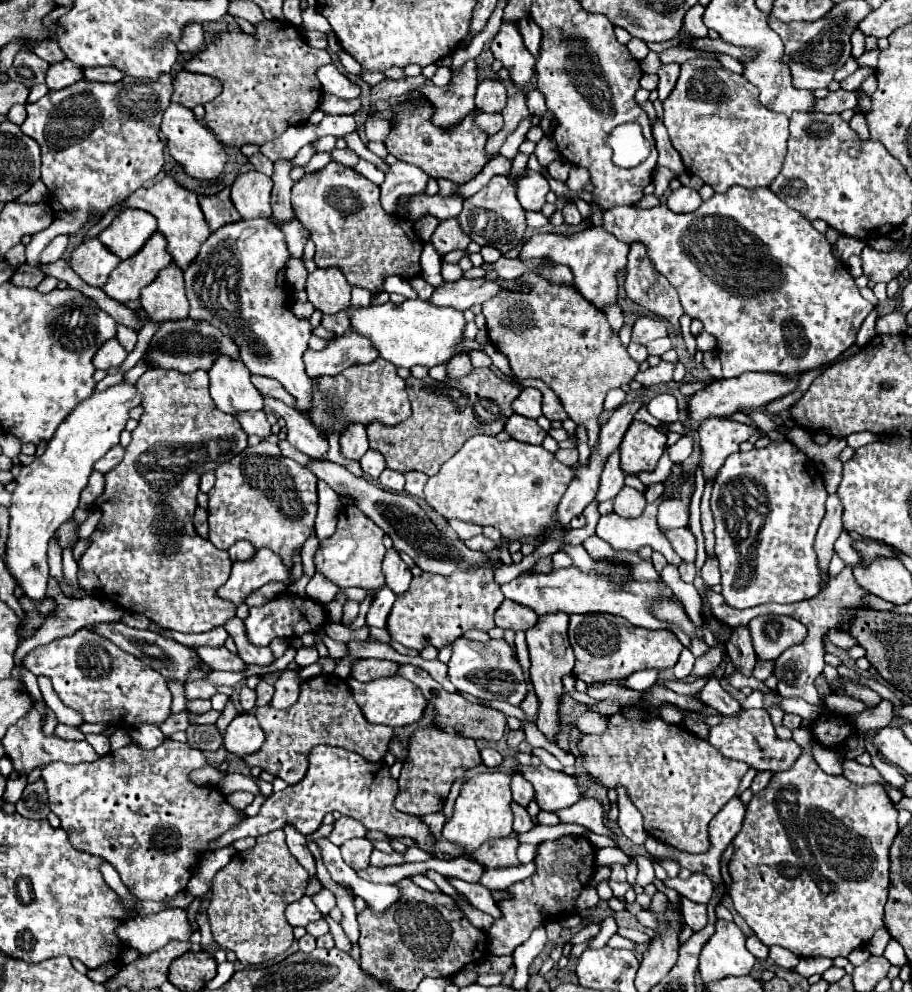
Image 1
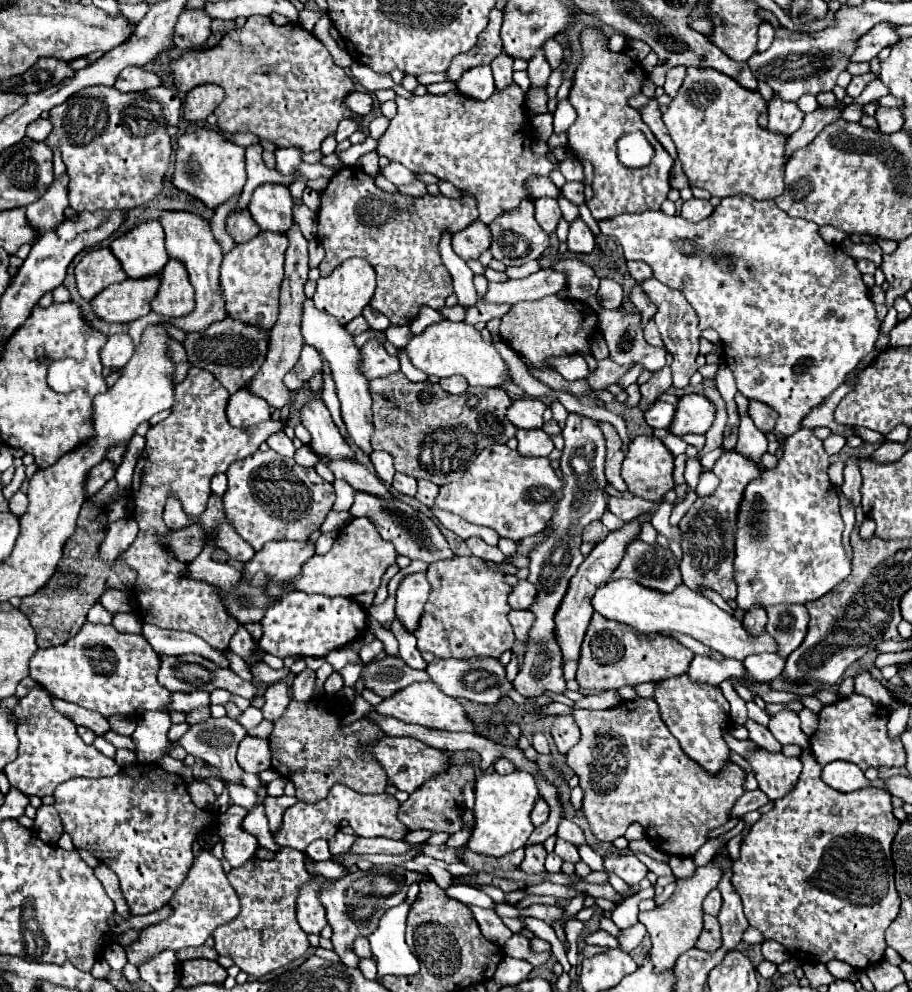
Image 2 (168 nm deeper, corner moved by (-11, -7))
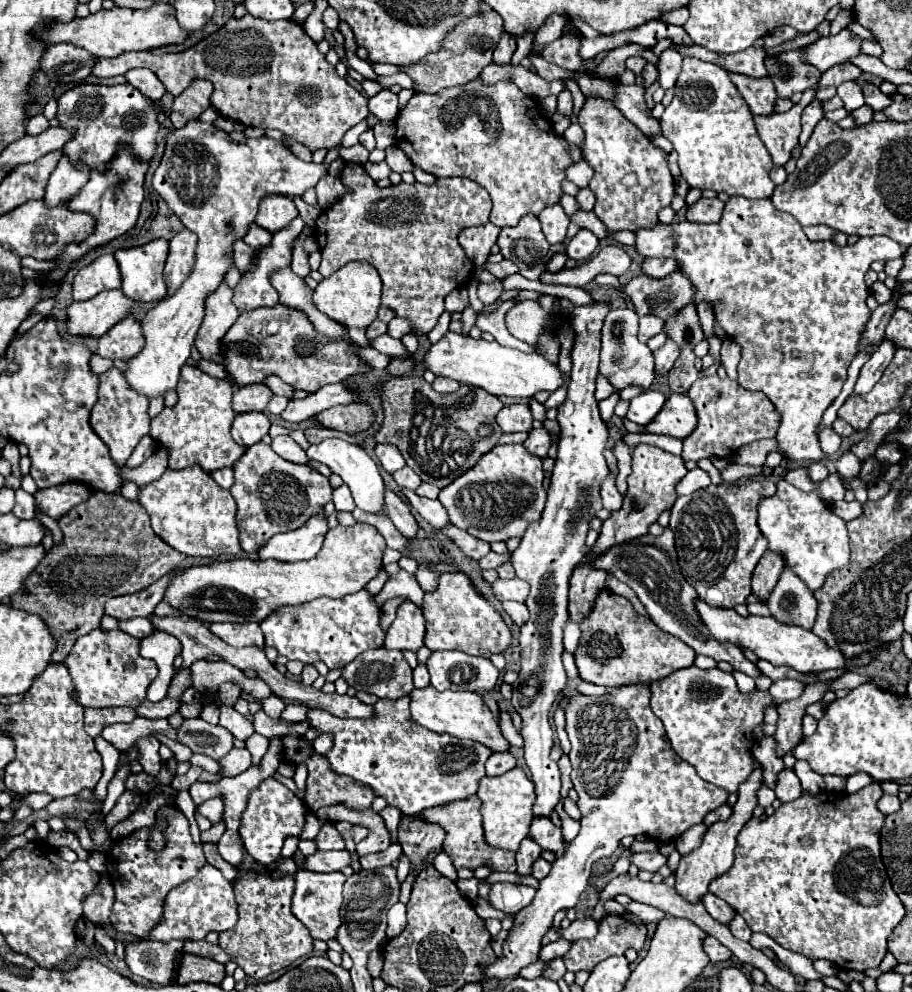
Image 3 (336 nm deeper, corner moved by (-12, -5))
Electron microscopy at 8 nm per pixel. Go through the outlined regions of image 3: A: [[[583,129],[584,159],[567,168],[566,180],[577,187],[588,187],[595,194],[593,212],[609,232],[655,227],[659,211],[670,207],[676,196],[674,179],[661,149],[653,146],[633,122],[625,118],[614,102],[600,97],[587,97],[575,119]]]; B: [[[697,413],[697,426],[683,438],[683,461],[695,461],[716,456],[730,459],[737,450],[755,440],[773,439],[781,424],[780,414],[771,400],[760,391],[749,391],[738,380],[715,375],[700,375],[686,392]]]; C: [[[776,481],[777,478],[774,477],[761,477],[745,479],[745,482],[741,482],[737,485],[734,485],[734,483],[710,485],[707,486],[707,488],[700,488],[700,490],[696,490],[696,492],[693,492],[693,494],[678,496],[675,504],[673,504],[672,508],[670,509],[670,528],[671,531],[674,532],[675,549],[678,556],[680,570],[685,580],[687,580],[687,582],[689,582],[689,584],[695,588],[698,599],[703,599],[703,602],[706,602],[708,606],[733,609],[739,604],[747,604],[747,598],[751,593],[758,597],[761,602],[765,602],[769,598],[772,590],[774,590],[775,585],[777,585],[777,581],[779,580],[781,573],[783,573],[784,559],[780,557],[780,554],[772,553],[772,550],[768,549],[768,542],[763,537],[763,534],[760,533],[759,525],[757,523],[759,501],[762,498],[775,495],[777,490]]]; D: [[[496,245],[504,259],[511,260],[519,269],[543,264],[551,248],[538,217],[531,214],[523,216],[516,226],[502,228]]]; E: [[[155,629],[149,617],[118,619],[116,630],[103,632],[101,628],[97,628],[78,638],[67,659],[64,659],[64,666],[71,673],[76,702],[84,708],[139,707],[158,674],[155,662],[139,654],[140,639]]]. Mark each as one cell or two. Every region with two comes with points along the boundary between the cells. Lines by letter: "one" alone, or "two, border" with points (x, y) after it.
A: two, border (584, 158), (584, 161), (593, 171), (588, 186)
B: one
C: two, border (768, 549), (760, 556), (753, 568), (751, 575), (752, 592)
D: one
E: two, border (117, 629), (128, 633), (139, 639)

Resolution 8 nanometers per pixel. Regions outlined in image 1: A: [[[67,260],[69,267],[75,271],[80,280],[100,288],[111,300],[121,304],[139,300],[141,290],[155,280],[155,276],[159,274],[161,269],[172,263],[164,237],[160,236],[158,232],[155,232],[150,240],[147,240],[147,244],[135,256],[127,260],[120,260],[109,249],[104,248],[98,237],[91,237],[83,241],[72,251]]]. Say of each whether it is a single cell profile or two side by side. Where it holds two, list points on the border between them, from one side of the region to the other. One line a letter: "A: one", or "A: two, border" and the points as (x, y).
A: two, border (121, 260), (109, 274), (100, 288)

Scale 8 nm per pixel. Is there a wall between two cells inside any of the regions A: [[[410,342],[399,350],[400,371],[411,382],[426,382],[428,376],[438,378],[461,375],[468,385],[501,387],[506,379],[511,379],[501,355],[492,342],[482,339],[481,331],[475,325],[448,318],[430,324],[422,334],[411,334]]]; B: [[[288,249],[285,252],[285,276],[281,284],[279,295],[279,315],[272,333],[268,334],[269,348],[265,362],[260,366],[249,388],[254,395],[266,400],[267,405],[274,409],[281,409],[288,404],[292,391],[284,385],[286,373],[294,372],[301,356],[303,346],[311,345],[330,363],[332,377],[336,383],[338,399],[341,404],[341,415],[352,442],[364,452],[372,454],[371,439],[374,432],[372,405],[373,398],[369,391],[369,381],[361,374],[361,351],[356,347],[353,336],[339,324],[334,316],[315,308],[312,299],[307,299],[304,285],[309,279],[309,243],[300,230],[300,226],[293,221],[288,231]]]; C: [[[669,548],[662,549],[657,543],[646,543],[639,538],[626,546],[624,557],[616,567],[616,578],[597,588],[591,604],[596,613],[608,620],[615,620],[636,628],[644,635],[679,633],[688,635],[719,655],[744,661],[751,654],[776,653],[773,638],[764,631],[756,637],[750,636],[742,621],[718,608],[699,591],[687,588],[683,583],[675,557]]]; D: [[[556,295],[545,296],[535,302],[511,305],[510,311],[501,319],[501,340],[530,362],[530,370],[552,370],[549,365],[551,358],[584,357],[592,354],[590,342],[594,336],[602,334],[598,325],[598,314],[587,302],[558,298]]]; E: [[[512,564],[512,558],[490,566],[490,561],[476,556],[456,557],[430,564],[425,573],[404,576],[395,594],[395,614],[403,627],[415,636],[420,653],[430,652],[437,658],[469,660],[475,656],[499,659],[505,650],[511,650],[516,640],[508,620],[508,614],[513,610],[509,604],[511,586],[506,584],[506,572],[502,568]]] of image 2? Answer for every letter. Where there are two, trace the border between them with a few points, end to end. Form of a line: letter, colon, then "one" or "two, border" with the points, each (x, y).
A: two, border (403, 348), (409, 362), (415, 368), (424, 371), (428, 375)
B: two, border (306, 298), (302, 303), (300, 317), (300, 331), (305, 343)
C: two, border (621, 579), (633, 579), (643, 586), (652, 587), (660, 591), (671, 591), (682, 583)
D: one
E: two, border (425, 573), (429, 584), (429, 592), (413, 632)

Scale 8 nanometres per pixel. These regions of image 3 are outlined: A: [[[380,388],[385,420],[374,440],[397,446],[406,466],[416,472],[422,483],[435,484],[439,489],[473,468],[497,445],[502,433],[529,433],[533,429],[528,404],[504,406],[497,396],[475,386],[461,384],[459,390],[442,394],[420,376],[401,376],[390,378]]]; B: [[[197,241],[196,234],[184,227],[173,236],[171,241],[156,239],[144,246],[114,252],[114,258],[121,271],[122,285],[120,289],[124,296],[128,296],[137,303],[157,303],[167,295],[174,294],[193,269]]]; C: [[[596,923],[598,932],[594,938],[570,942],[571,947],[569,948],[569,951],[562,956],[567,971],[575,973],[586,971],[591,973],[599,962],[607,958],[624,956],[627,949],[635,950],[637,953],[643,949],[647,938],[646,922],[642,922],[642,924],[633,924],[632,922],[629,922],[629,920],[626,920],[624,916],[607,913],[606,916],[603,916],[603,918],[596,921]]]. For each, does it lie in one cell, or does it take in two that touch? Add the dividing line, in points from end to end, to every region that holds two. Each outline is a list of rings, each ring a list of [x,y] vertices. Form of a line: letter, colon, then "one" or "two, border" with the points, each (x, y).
A: two, border (504, 406), (495, 415), (496, 423), (502, 432)
B: two, border (168, 241), (168, 251), (163, 266), (163, 276), (168, 294)
C: one

